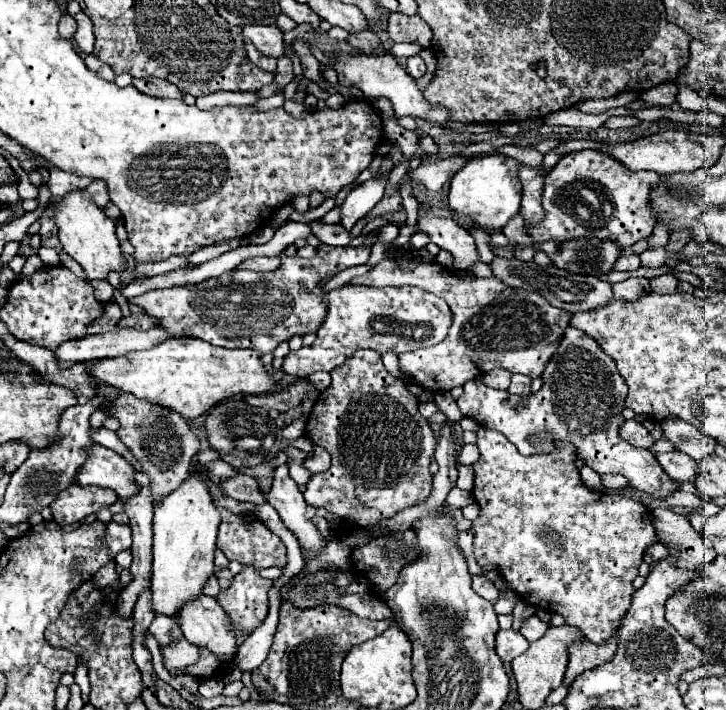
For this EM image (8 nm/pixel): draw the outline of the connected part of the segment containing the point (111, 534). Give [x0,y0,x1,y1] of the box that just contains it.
[106,522,132,556]

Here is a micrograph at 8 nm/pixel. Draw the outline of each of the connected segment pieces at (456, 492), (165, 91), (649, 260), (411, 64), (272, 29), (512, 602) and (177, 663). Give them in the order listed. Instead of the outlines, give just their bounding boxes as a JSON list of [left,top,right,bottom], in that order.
[[446,488,474,508],[132,78,184,98],[640,248,672,268],[408,56,426,78],[244,24,284,58],[494,592,520,614],[162,638,200,676]]

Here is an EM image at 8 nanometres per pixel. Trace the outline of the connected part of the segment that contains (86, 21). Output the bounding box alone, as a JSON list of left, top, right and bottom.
[74,12,94,54]

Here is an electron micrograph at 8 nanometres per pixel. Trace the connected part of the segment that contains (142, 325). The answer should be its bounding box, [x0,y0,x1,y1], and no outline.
[118,314,154,330]

